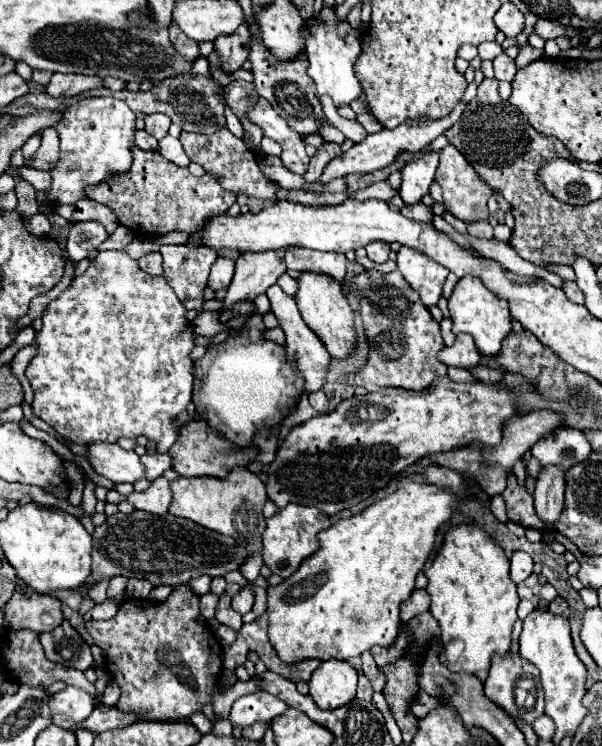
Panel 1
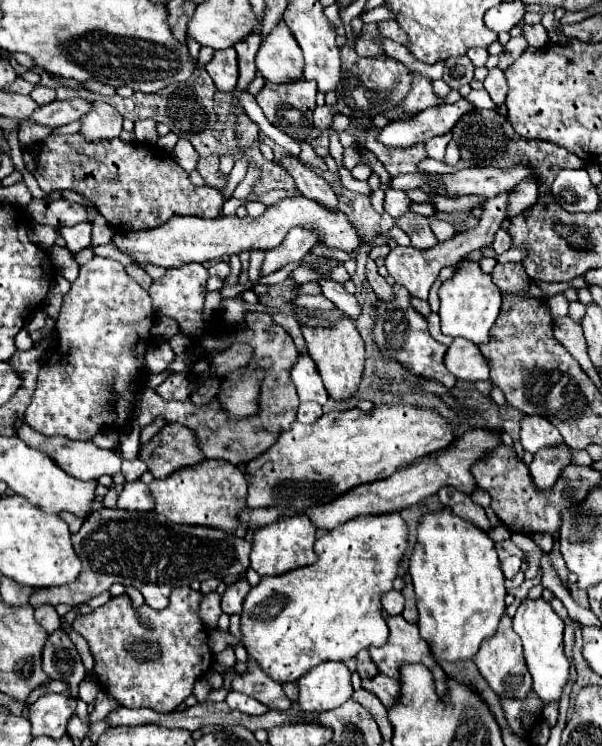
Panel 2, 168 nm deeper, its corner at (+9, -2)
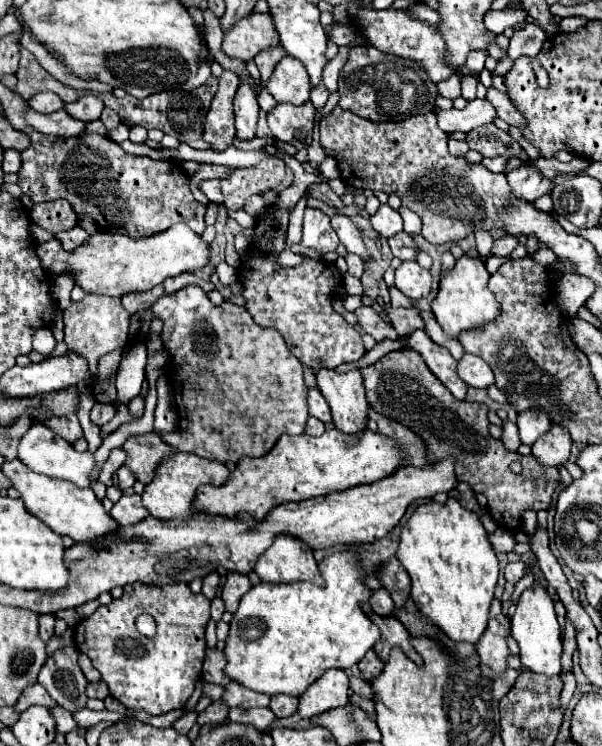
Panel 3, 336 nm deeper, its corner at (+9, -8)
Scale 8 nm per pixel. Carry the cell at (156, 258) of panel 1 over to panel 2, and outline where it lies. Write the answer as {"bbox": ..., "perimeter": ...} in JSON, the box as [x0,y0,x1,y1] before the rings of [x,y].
{"bbox":[127,264,151,290],"perimeter":[[[133,264],[133,266],[127,266],[127,274],[131,276],[131,278],[135,278],[137,282],[139,282],[139,286],[141,288],[145,288],[145,290],[149,290],[149,286],[151,286],[151,276],[141,268],[141,266],[137,266],[137,264]]]}

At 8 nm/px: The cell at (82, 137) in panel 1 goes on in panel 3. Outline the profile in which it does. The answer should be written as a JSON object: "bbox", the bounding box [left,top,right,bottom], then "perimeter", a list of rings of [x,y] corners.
{"bbox":[101,108,121,130],"perimeter":[[[105,108],[105,110],[103,110],[103,114],[101,114],[101,122],[105,124],[105,128],[107,128],[107,130],[113,130],[113,128],[117,128],[117,126],[121,124],[121,120],[119,120],[117,112],[115,112],[115,110],[111,110],[111,108]]]}

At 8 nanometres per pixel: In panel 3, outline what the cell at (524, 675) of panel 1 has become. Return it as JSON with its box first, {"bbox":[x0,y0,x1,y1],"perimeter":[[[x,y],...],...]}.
{"bbox":[475,598,507,674],"perimeter":[[[493,598],[491,608],[489,608],[489,622],[487,622],[487,632],[479,638],[479,644],[475,644],[477,654],[481,656],[481,662],[487,664],[493,672],[501,674],[507,670],[507,622],[501,614],[501,602]]]}

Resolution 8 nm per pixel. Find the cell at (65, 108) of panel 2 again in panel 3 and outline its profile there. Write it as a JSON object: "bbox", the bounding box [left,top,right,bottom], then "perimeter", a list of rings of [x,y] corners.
{"bbox":[65,94,103,122],"perimeter":[[[87,94],[87,96],[81,96],[79,100],[71,102],[71,104],[65,104],[65,110],[77,118],[77,120],[83,120],[83,122],[93,122],[101,116],[103,112],[103,100],[95,94]]]}

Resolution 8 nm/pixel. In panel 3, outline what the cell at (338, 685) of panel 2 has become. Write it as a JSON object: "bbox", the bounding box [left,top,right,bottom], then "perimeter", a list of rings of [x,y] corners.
{"bbox":[299,670,349,718],"perimeter":[[[327,670],[317,682],[313,682],[299,698],[299,714],[303,718],[317,716],[331,708],[345,706],[349,702],[349,678],[343,670]]]}

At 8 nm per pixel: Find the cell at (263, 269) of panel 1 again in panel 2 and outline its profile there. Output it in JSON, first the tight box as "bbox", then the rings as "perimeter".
{"bbox":[259,228,319,276],"perimeter":[[[301,228],[291,230],[275,250],[265,252],[265,260],[259,268],[261,270],[259,274],[267,276],[267,274],[281,270],[289,262],[301,260],[317,242],[319,242],[319,234],[315,234],[311,230],[301,230]]]}

